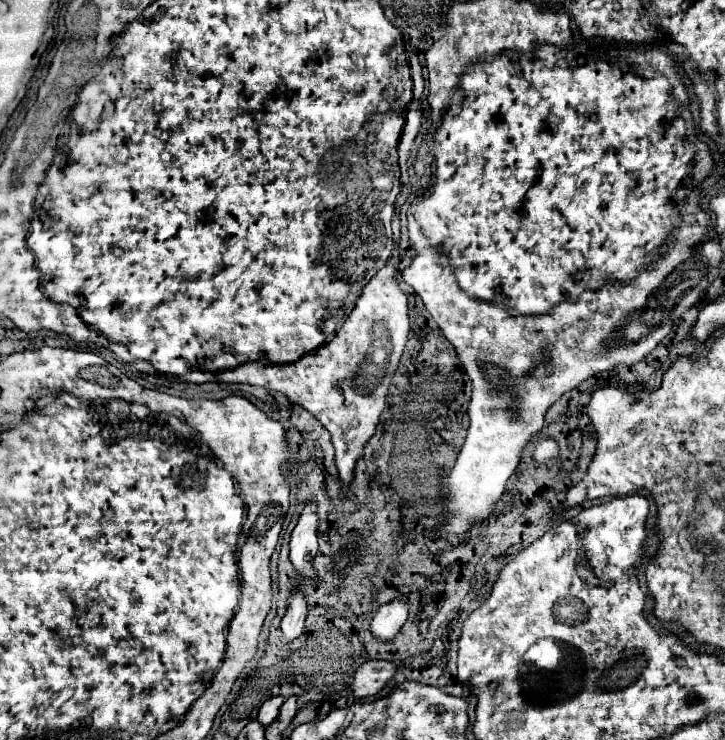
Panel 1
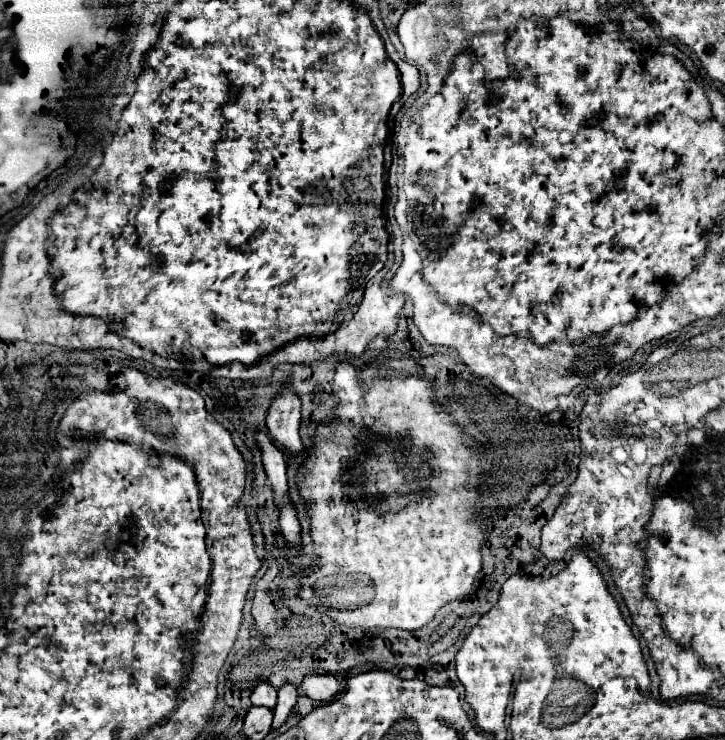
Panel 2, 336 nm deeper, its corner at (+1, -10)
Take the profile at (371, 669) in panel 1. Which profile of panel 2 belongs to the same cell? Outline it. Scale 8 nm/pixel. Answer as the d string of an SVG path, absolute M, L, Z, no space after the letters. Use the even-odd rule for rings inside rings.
M307 674L303 684L301 684L301 692L313 700L333 700L341 690L341 684L335 676L331 674Z

